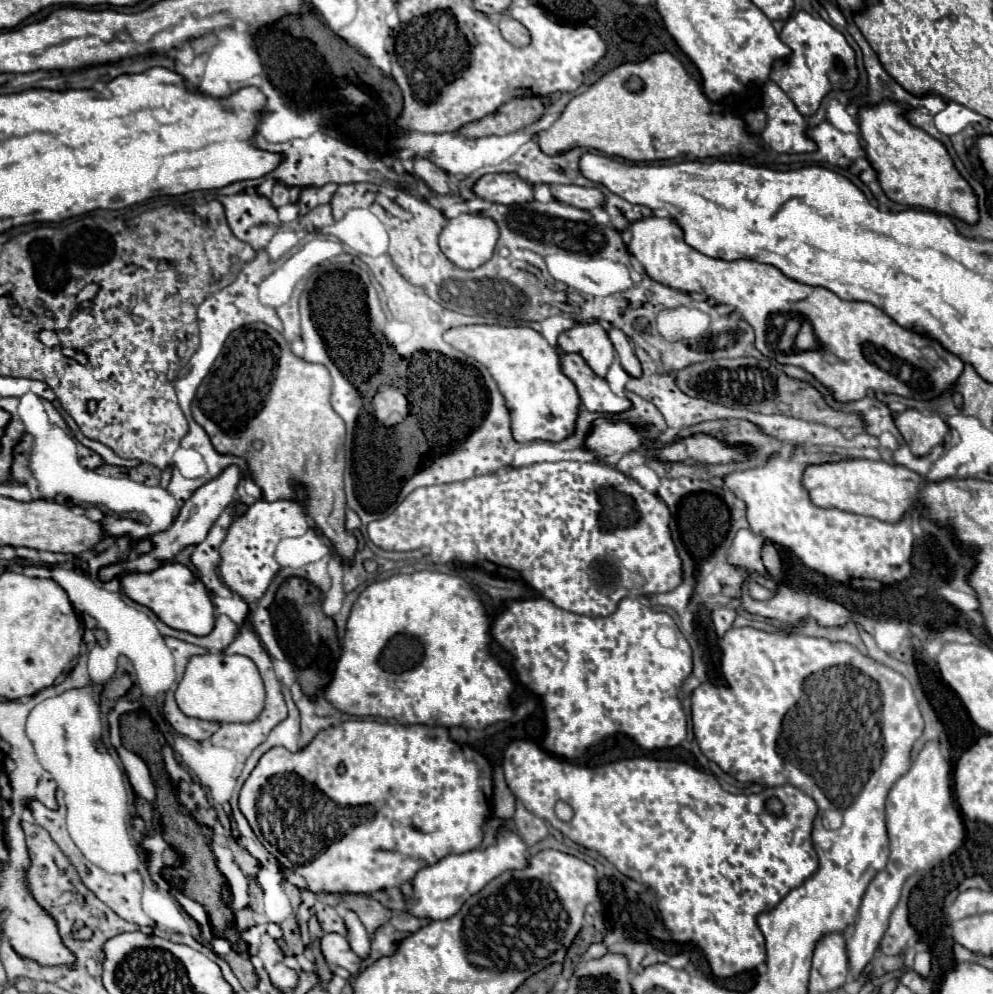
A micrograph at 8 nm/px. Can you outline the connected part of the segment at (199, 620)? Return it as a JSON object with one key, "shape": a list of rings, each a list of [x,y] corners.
{"shape":[[[167,562],[161,568],[147,574],[125,574],[121,576],[121,592],[133,602],[147,606],[157,614],[169,628],[183,630],[195,636],[207,636],[215,626],[215,606],[205,584],[191,574],[191,570],[177,562]]]}

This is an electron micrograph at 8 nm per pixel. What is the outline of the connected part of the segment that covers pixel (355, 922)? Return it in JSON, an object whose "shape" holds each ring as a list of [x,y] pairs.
{"shape":[[[347,908],[345,914],[341,914],[341,918],[343,918],[345,928],[347,928],[347,936],[345,936],[345,938],[347,938],[349,946],[351,946],[351,950],[353,950],[361,960],[369,958],[371,940],[369,940],[369,934],[367,934],[365,926],[359,922],[357,914],[355,914],[351,908]]]}

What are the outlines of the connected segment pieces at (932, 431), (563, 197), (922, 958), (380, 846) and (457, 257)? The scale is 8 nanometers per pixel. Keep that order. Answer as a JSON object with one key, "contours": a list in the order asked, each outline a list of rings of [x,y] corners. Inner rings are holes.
{"contours":[[[[917,410],[901,412],[895,418],[895,426],[915,456],[927,456],[931,448],[941,444],[949,432],[949,426],[939,416],[923,416]]],[[[553,184],[551,192],[559,202],[565,202],[579,210],[593,210],[595,206],[605,204],[605,196],[597,188],[583,188],[583,186],[573,186],[573,184],[571,186]]],[[[923,950],[921,954],[915,956],[915,964],[913,964],[913,970],[921,976],[921,978],[927,978],[929,976],[929,970],[931,970],[931,964],[929,964],[931,956],[929,956],[929,950]]],[[[351,720],[351,722],[343,722],[341,726],[321,730],[311,740],[311,744],[307,744],[303,750],[295,754],[283,746],[275,746],[267,750],[239,792],[239,810],[247,818],[257,838],[283,866],[291,870],[303,870],[303,878],[307,880],[307,890],[325,892],[325,894],[373,894],[379,890],[401,888],[403,884],[411,882],[421,868],[437,864],[441,858],[449,854],[469,852],[481,844],[481,836],[483,836],[481,828],[485,824],[485,816],[489,814],[489,796],[485,794],[485,780],[491,780],[489,762],[471,746],[467,744],[459,746],[457,742],[453,742],[449,738],[447,728],[443,726],[427,726],[427,724],[403,726],[403,724],[379,724],[373,720]]],[[[461,214],[439,234],[439,248],[445,258],[463,270],[475,270],[485,264],[495,250],[499,228],[481,214]]]]}

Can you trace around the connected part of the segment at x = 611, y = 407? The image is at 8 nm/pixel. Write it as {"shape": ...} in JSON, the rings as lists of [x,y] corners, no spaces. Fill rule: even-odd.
{"shape":[[[561,354],[563,372],[575,382],[581,402],[589,412],[601,412],[601,414],[623,414],[633,408],[629,398],[621,398],[611,392],[609,384],[595,376],[591,368],[587,368],[587,362],[581,356],[575,354]]]}

